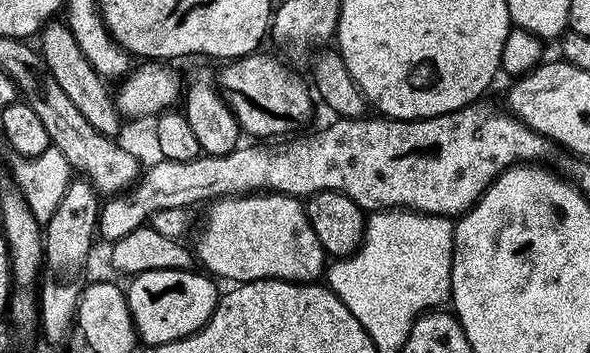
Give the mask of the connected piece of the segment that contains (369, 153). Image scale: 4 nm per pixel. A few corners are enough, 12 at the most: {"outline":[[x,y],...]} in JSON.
{"outline":[[484,101],[333,118],[277,151],[155,164],[99,208],[108,243],[156,212],[341,191],[459,217],[549,140]]}

